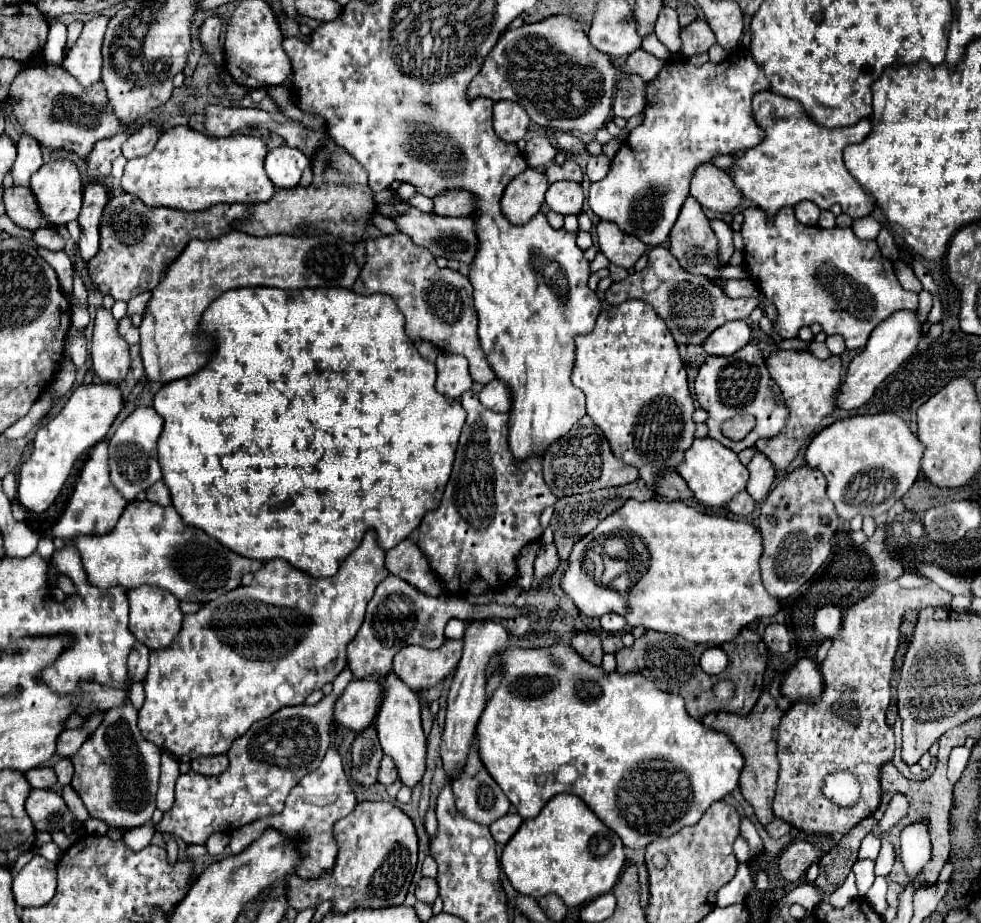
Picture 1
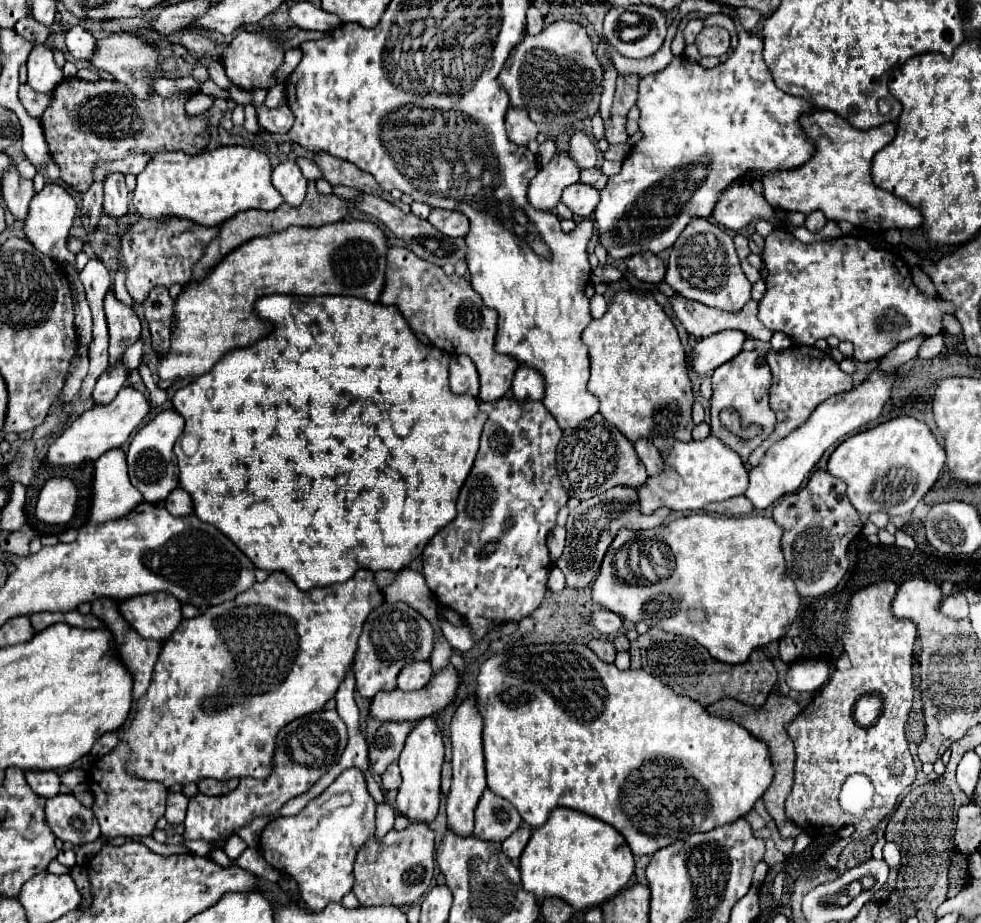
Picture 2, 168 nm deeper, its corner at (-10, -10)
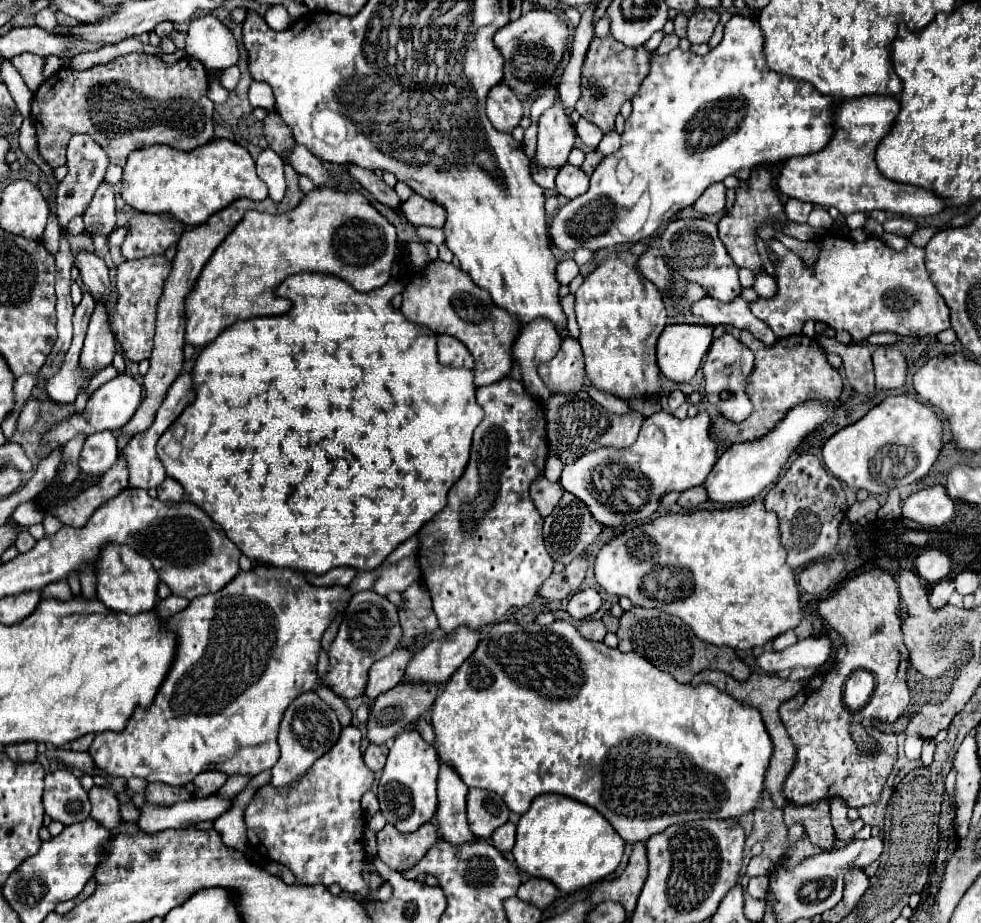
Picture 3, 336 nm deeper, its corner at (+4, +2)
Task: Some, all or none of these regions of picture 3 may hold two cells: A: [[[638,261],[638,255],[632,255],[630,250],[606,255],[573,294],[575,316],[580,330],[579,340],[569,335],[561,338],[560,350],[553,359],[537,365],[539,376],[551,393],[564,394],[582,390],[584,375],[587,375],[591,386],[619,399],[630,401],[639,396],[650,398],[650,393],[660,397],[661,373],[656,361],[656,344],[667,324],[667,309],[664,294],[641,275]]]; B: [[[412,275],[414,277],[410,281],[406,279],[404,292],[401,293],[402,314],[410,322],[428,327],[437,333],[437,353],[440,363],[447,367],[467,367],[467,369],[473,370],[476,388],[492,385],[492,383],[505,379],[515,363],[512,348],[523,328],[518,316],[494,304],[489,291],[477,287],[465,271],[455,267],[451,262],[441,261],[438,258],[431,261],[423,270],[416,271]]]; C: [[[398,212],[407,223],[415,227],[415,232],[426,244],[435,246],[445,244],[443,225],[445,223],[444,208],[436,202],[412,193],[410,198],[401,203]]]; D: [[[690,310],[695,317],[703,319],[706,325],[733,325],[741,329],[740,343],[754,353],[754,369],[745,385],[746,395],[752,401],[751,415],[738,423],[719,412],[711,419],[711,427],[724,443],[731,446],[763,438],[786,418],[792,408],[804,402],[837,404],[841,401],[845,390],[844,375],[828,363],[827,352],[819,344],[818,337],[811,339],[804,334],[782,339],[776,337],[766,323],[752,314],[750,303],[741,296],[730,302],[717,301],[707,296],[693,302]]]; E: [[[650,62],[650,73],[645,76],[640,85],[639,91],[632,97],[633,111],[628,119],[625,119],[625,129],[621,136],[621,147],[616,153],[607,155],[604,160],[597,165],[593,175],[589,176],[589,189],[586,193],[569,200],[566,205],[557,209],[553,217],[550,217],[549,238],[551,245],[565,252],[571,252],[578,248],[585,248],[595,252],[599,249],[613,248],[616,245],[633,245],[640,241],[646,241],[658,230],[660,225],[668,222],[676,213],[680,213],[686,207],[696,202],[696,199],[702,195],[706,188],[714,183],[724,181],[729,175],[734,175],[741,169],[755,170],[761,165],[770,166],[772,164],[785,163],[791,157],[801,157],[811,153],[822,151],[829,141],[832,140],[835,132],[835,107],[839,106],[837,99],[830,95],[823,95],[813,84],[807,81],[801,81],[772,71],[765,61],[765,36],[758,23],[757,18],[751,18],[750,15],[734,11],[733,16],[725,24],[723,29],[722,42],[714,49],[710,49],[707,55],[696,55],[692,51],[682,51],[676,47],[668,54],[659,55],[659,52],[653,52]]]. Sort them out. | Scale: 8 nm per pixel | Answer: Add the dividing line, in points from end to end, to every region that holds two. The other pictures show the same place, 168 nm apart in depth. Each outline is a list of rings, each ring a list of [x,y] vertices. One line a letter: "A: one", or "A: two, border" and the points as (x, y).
A: two, border (579, 340), (584, 359), (585, 374)
B: two, border (437, 334), (451, 334), (460, 340), (469, 350), (474, 362), (473, 369)
C: two, border (415, 228), (417, 226), (442, 228)
D: two, border (742, 330), (745, 329), (751, 332), (765, 345), (772, 345), (779, 338)
E: one

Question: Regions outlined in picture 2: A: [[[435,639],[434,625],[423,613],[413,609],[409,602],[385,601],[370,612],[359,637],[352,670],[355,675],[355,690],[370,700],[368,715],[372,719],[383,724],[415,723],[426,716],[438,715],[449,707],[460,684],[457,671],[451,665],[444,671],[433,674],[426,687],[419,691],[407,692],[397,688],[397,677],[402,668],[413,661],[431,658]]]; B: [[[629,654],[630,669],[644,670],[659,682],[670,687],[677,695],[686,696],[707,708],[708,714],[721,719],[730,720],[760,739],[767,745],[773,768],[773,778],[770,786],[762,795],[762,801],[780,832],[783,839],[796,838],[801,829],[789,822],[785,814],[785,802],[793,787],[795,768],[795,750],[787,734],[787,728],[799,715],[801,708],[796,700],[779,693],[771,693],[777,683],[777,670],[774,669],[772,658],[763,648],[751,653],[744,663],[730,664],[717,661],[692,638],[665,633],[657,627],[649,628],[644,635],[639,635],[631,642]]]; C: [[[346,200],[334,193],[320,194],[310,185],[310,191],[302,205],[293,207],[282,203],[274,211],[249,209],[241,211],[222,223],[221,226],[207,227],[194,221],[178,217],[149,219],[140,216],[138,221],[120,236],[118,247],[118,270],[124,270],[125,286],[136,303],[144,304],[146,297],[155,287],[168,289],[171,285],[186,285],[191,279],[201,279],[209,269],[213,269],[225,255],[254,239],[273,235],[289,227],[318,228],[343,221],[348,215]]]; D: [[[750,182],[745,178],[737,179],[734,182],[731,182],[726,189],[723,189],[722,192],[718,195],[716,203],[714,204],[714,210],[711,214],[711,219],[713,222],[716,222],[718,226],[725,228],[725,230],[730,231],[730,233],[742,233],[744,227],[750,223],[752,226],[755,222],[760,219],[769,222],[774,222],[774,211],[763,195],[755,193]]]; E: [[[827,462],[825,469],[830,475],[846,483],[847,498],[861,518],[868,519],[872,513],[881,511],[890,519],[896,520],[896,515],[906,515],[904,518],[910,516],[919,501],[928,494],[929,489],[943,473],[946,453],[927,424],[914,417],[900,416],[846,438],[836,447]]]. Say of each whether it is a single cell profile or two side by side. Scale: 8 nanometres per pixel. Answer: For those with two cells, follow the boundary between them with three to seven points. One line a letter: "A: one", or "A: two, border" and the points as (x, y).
A: two, border (396, 688), (380, 690), (370, 700)
B: two, border (771, 693), (758, 709), (729, 697), (721, 698), (707, 708)
C: two, border (220, 226), (219, 231), (192, 268), (192, 278)
D: one
E: one

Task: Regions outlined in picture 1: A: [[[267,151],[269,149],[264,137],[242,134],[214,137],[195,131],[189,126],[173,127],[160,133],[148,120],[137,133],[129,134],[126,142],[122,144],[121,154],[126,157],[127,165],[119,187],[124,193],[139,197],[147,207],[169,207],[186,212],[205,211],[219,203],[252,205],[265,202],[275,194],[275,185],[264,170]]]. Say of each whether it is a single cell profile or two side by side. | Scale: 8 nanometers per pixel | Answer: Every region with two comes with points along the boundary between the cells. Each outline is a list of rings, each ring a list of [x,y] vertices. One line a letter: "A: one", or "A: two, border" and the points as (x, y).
A: two, border (160, 133), (155, 145), (146, 154), (127, 160)

